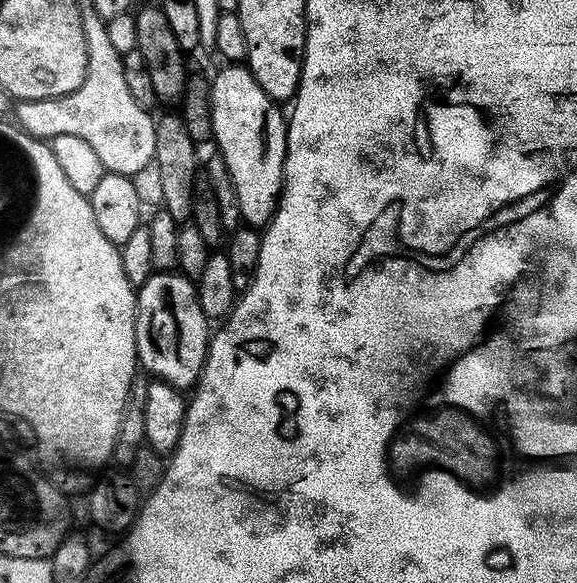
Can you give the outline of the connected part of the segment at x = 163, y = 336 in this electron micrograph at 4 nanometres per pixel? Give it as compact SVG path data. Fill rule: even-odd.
M156 271L152 273L151 278L149 278L144 285L138 286L137 300L135 303L135 355L138 364L142 366L142 368L144 365L144 367L148 369L146 372L150 374L152 378L168 381L170 385L174 385L177 389L182 389L184 391L190 390L192 386L198 382L199 376L203 373L203 364L207 361L207 346L209 344L209 329L207 333L207 325L209 325L209 319L201 311L199 290L196 282L192 280L192 278L185 277L178 271Z

